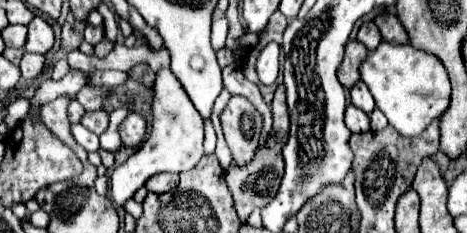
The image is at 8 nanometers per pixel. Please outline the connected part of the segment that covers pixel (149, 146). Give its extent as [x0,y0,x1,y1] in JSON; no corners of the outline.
[110,68,204,208]

